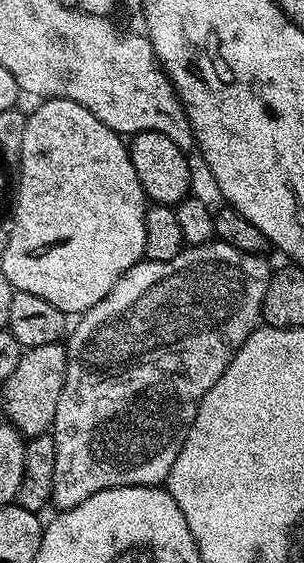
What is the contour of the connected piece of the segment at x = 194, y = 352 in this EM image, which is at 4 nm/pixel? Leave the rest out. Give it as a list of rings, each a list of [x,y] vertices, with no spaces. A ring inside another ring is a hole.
[[[217,240],[205,242],[202,246],[190,246],[176,256],[176,260],[163,262],[138,262],[100,300],[100,304],[92,304],[86,313],[77,319],[78,327],[69,331],[65,339],[66,375],[60,392],[60,401],[56,403],[56,416],[52,427],[52,437],[56,444],[56,472],[52,478],[51,503],[59,511],[76,508],[76,504],[84,504],[88,496],[96,496],[96,492],[104,492],[108,488],[121,486],[162,486],[172,472],[172,464],[176,464],[176,456],[180,456],[180,448],[184,448],[184,440],[192,428],[192,420],[196,420],[196,412],[212,384],[224,376],[224,368],[236,356],[236,352],[244,344],[244,340],[262,322],[262,305],[264,292],[268,292],[272,266],[265,262],[262,254],[240,252],[240,248],[232,248],[232,244],[224,244]]]

